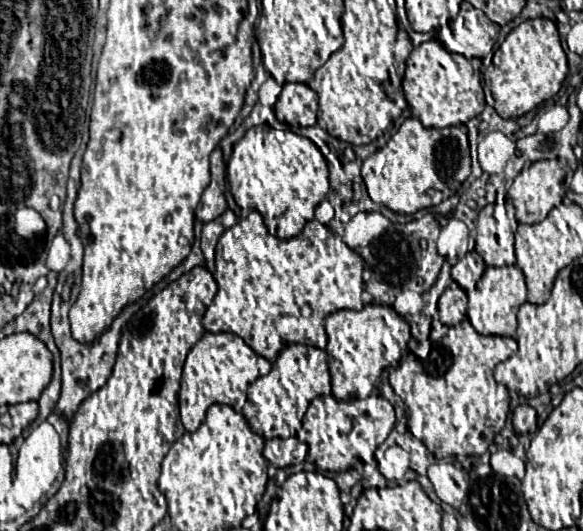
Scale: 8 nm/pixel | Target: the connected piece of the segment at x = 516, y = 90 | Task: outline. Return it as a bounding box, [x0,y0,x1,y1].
[483,17,567,119]

